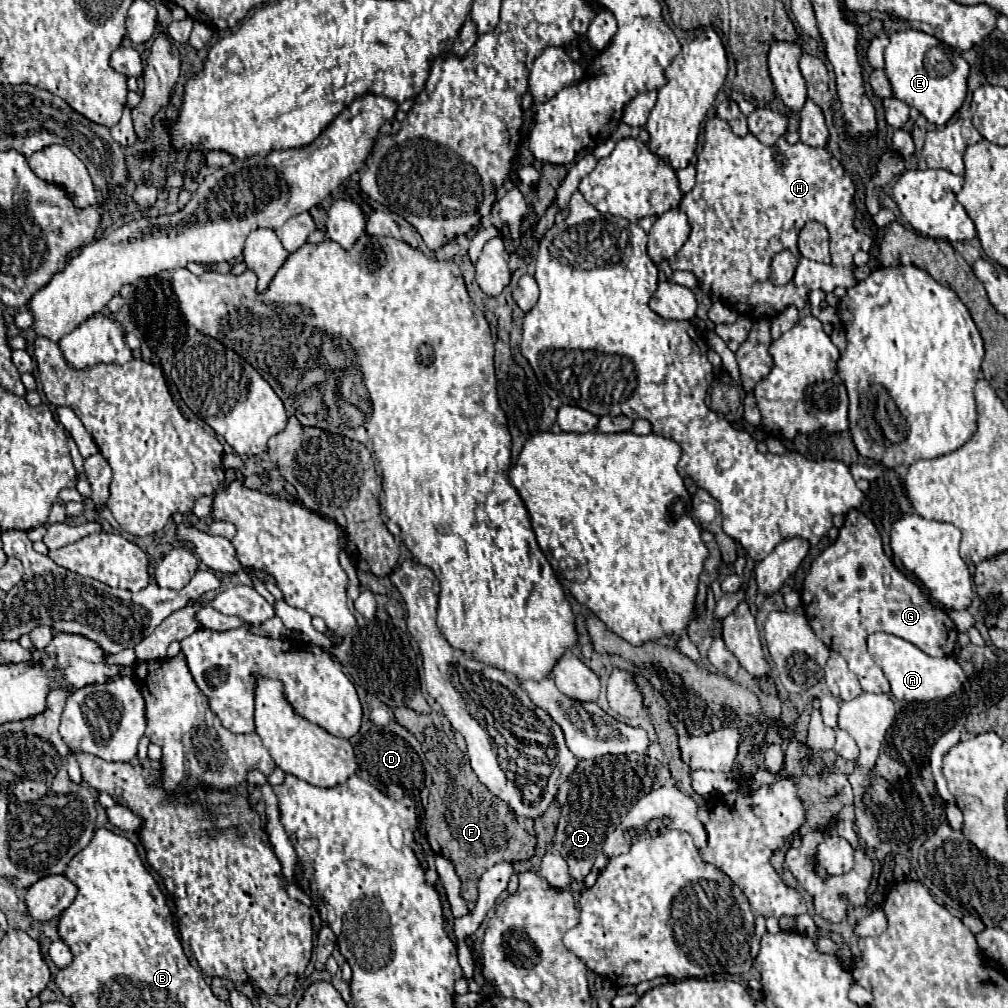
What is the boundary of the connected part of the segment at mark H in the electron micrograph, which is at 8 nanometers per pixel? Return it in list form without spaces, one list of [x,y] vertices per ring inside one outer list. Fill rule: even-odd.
[[[719,117],[707,119],[703,133],[703,149],[697,155],[697,183],[689,193],[683,195],[679,203],[679,209],[685,211],[689,217],[691,235],[687,243],[681,247],[681,251],[669,261],[669,265],[673,269],[695,273],[701,281],[703,293],[717,293],[723,303],[727,303],[731,309],[735,309],[739,315],[751,321],[769,315],[775,317],[787,305],[795,305],[797,309],[801,309],[807,303],[807,293],[813,289],[823,289],[825,293],[829,293],[835,287],[849,289],[857,283],[853,277],[853,255],[861,249],[869,251],[873,239],[853,227],[854,195],[855,183],[851,175],[847,175],[843,165],[833,157],[829,149],[809,147],[805,143],[789,145],[785,137],[781,137],[775,145],[767,147],[761,141],[757,141],[757,137],[753,137],[751,133],[747,133],[745,137],[737,137],[727,125],[727,121]],[[777,155],[785,157],[783,165],[775,161]],[[807,221],[819,221],[827,227],[831,235],[831,265],[807,261],[801,257],[797,249],[797,237]],[[783,249],[789,249],[799,259],[799,265],[795,277],[787,285],[777,287],[769,281],[769,265],[773,255],[781,253]]]

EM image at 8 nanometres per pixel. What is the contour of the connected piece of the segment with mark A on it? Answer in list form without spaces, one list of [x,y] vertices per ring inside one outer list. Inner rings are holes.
[[[873,633],[867,637],[867,651],[873,657],[873,661],[881,667],[887,681],[891,683],[891,695],[897,701],[935,701],[945,699],[961,689],[965,677],[965,671],[953,657],[929,657],[913,643],[889,635],[889,633]]]

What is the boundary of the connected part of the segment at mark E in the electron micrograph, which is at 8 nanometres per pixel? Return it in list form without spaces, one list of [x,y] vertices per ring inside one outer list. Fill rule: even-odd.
[[[915,29],[897,31],[889,39],[891,41],[885,49],[885,73],[891,81],[893,95],[905,101],[909,107],[915,107],[929,123],[935,125],[947,123],[951,115],[963,105],[967,95],[967,75],[969,75],[967,61],[961,57],[957,49],[941,45],[939,39],[923,31]],[[931,49],[935,57],[927,59],[925,55]]]

